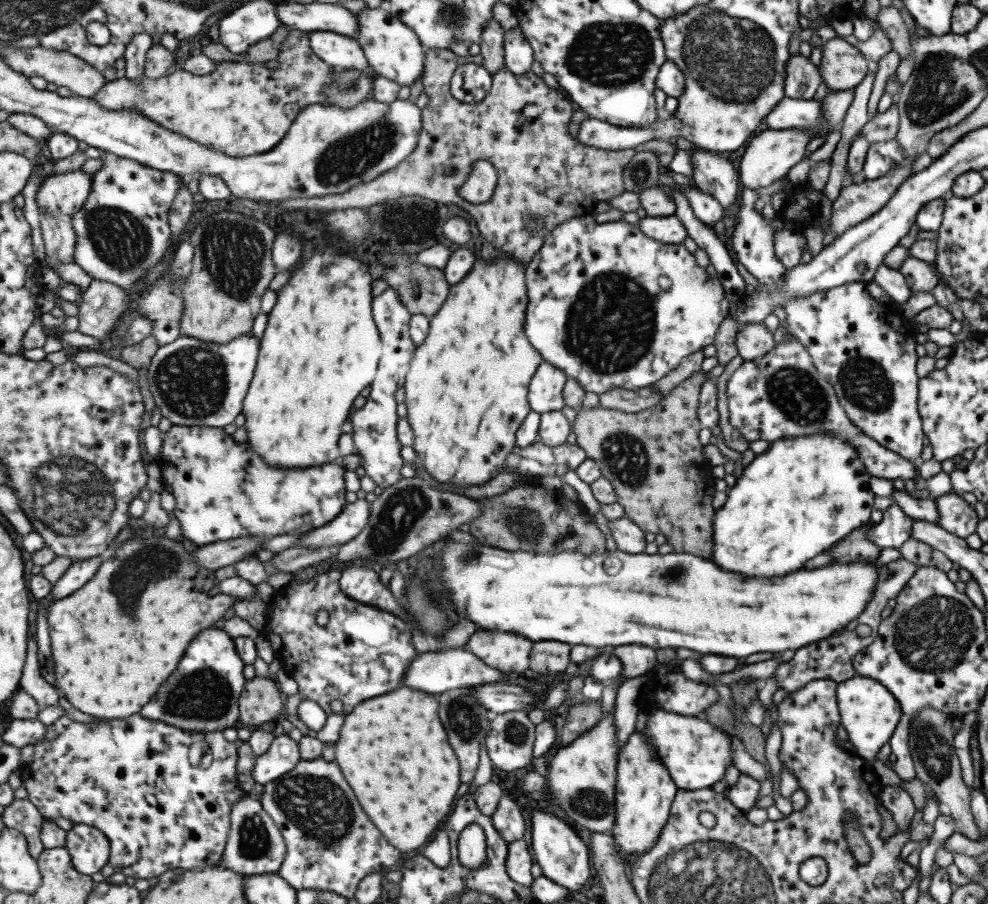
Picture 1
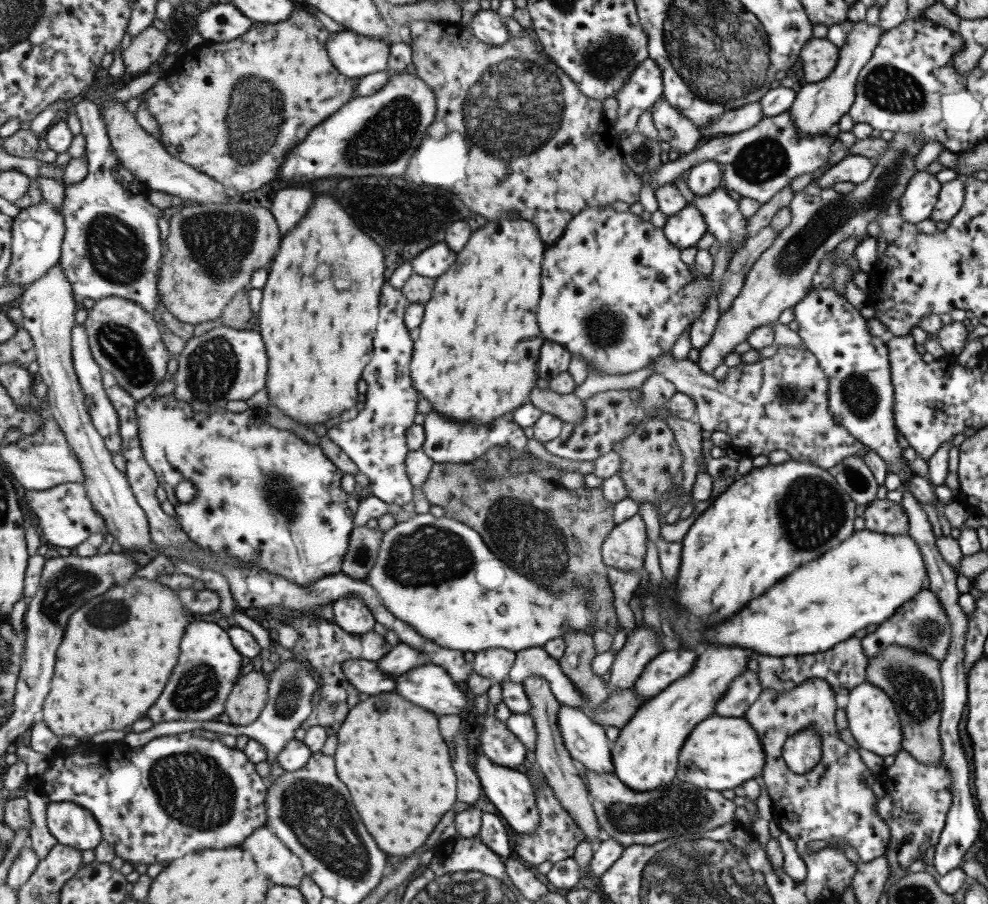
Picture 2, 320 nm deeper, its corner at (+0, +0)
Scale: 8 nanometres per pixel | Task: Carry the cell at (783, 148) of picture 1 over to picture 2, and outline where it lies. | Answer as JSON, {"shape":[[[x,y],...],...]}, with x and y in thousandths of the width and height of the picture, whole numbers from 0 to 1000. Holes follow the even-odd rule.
{"shape":[[[869,22],[857,34],[854,48],[848,53],[848,63],[843,77],[829,91],[815,92],[807,103],[799,119],[804,143],[823,150],[837,146],[841,137],[848,135],[862,116],[865,108],[865,94],[871,74],[877,72],[891,41],[888,28]]]}

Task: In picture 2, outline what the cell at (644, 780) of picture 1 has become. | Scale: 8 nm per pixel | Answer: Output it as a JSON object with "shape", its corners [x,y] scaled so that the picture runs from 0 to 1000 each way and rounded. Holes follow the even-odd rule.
{"shape":[[[734,715],[714,717],[691,750],[681,752],[672,763],[649,779],[639,796],[626,808],[620,821],[617,841],[621,857],[642,875],[663,874],[683,863],[685,836],[693,822],[693,814],[701,803],[722,791],[726,775],[736,764],[736,757],[755,740],[761,723],[760,719]]]}

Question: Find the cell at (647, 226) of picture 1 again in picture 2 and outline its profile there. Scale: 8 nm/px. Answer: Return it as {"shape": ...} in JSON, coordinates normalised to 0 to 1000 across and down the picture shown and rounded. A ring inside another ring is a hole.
{"shape":[[[694,226],[688,235],[674,241],[670,259],[683,274],[703,273],[705,267],[715,258],[715,249],[712,239],[705,230]]]}

